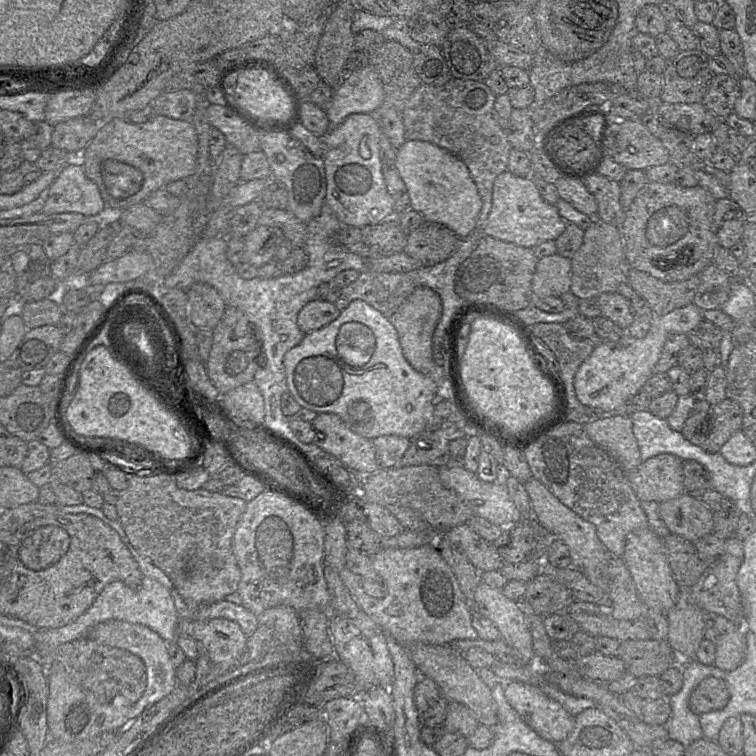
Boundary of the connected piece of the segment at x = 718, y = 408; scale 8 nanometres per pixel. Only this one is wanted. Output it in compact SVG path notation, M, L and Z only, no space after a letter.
M728 398L711 406L707 422L707 435L700 447L709 453L717 453L727 440L741 430L743 412L740 405Z

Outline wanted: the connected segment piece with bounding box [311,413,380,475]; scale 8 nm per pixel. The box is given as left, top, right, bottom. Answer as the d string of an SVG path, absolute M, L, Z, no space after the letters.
M318 413L311 424L316 433L312 443L336 457L345 466L366 475L380 469L373 439L354 432L338 415Z

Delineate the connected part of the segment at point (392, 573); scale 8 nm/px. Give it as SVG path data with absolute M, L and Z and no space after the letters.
M435 543L413 548L381 548L370 556L374 570L386 587L385 597L369 596L361 585L362 577L347 567L340 570L339 576L360 610L383 630L385 639L390 635L399 644L408 646L416 643L449 645L454 640L478 638L472 626L472 610Z

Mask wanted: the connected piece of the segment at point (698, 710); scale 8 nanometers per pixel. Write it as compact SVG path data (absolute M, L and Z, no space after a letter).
M707 677L693 690L689 699L691 711L700 716L722 710L730 699L726 682L721 677Z

